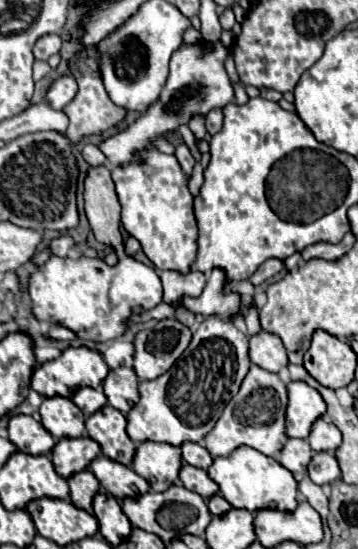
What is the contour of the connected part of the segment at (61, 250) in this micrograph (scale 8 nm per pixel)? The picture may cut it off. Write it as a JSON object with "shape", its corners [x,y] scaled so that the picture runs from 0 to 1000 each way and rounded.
{"shape":[[[170,426],[165,434],[142,437],[142,455],[154,466],[193,466],[204,452],[209,452],[209,437],[193,426]]]}

